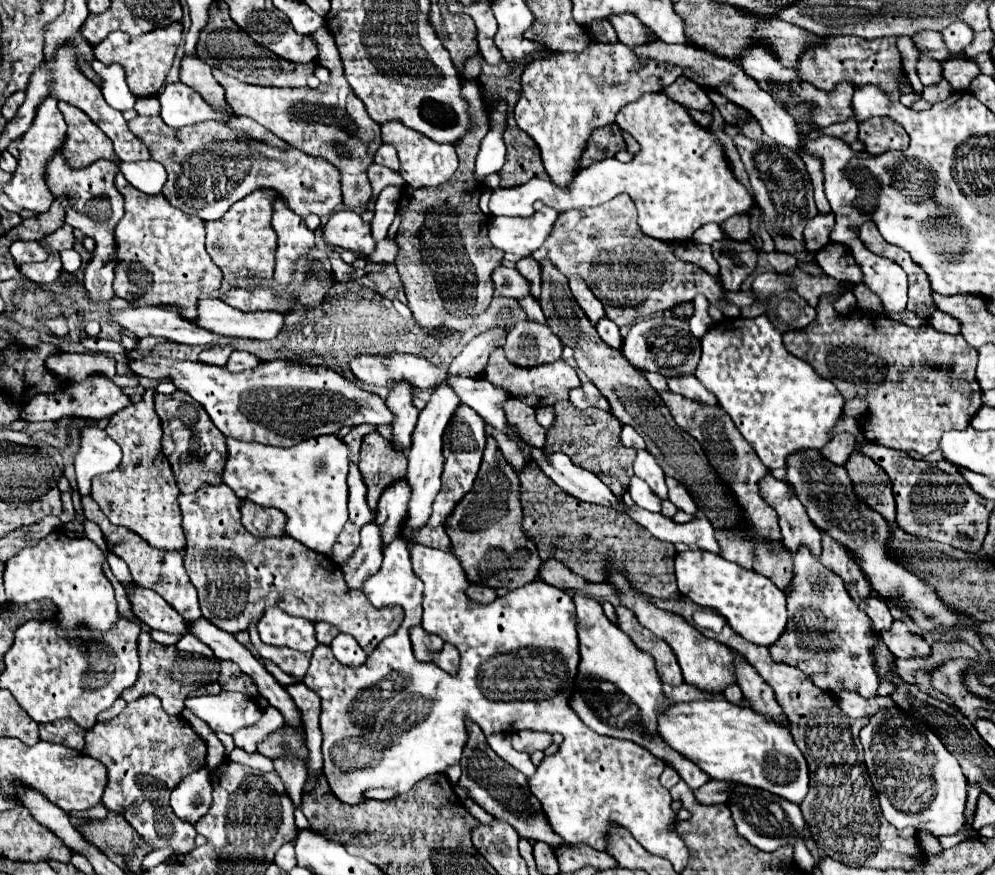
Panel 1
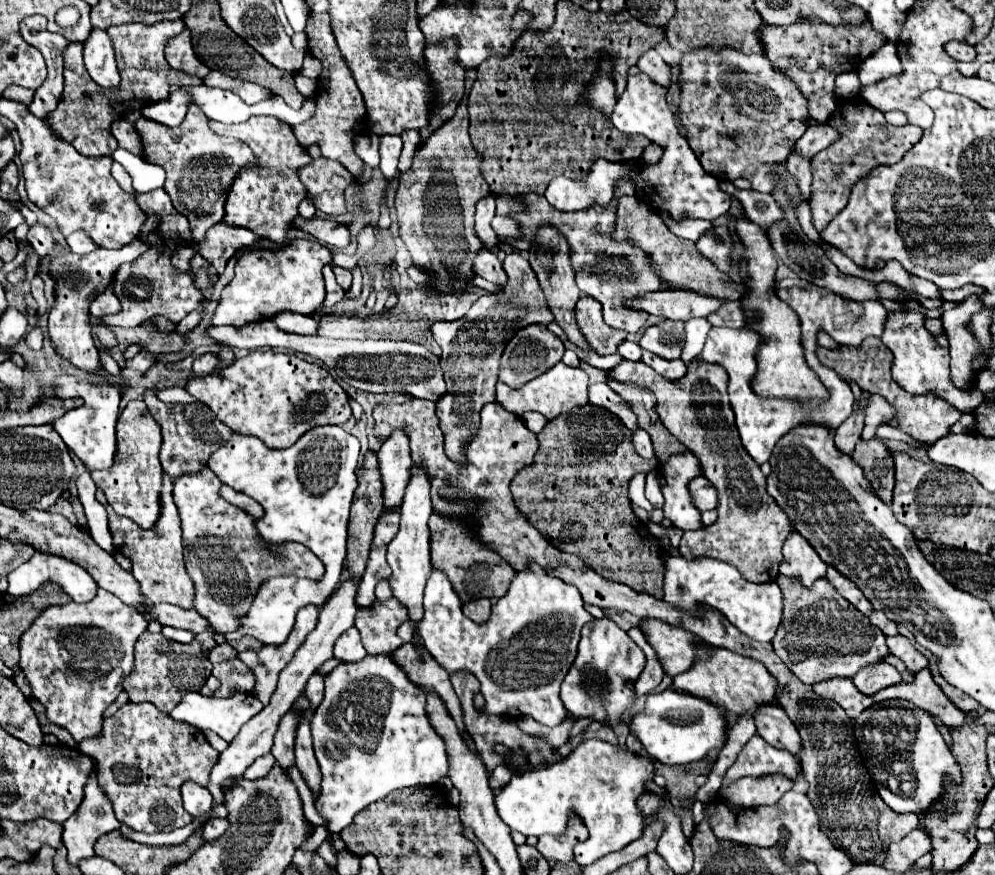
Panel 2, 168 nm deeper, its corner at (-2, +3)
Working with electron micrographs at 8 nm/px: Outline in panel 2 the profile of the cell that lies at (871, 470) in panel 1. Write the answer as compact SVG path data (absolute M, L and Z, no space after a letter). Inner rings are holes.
M879 439L859 441L851 457L857 465L861 465L865 479L871 483L877 497L885 505L891 505L895 479L893 479L893 459L889 449Z

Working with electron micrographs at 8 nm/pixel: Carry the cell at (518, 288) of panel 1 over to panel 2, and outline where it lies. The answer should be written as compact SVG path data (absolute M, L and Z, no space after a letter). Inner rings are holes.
M485 249L483 253L479 253L479 257L475 257L475 273L497 285L507 283L507 273L503 271L501 261L497 259L495 251L491 251L491 249Z

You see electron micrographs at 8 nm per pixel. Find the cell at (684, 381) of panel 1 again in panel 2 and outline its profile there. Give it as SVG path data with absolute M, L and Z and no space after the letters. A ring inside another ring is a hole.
M643 351L643 359L641 359L645 365L649 365L651 369L655 369L657 373L661 373L663 377L667 377L669 381L677 381L681 377L685 377L687 373L687 365L681 361L681 359L675 359L675 361L663 361L661 357L655 357L653 353L647 353Z

